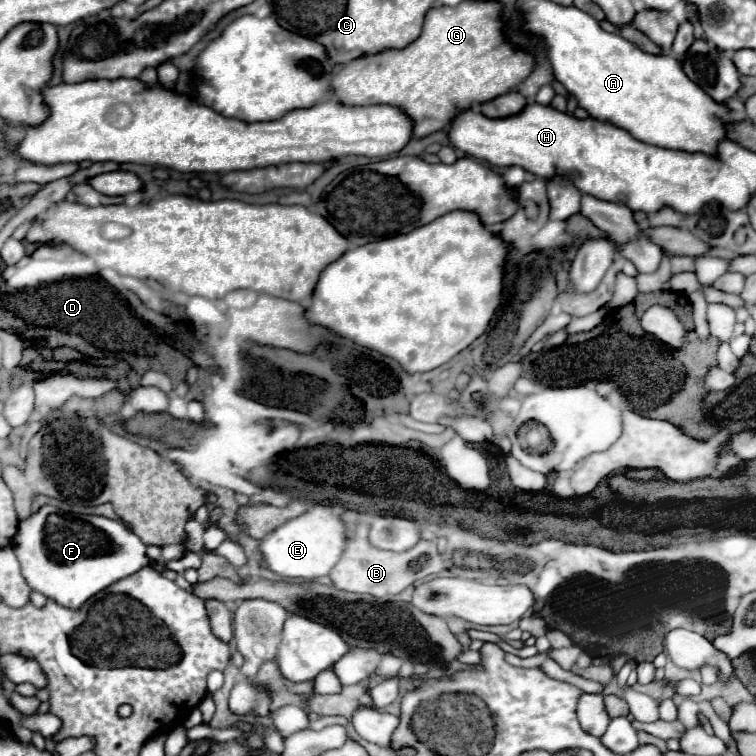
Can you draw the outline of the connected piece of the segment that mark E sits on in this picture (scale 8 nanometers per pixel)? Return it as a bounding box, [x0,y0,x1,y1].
[259,506,345,580]

